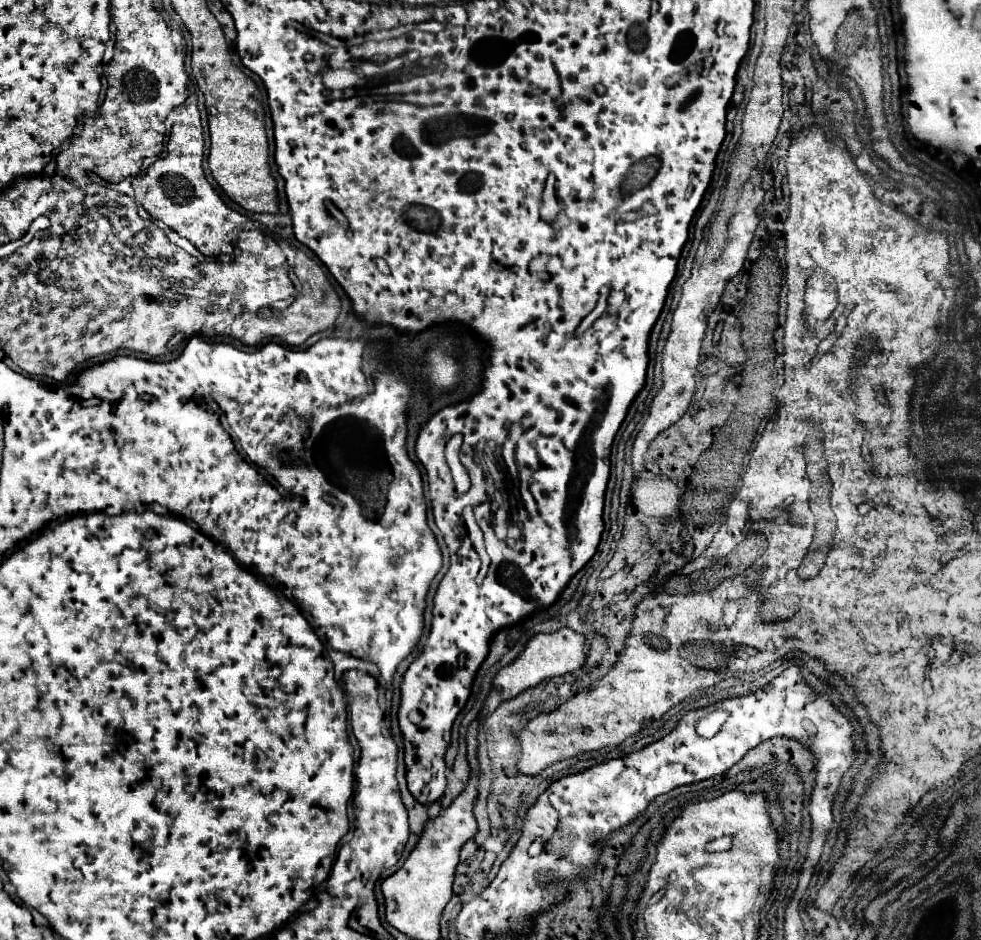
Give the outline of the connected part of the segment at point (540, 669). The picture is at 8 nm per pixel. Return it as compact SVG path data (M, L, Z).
M563 627L555 633L537 633L527 641L523 653L511 665L497 671L493 683L501 683L501 691L509 691L509 697L515 697L549 677L577 671L585 663L583 647L585 647L585 637L577 635L569 627Z

